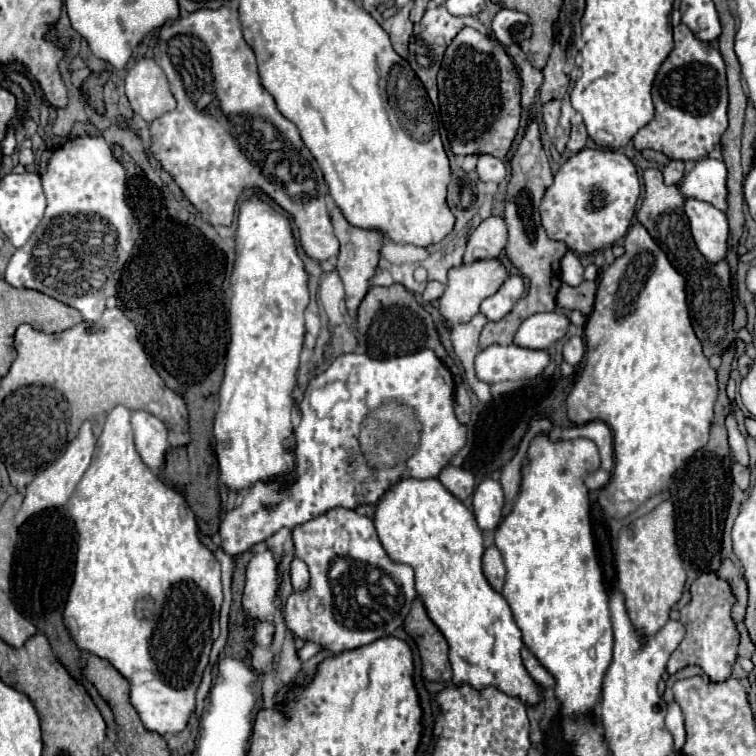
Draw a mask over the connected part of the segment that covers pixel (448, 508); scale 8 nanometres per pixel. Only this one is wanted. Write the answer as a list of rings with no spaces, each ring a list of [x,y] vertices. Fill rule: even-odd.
[[[401,478],[397,480],[377,502],[373,524],[379,534],[379,542],[385,548],[387,556],[397,564],[407,564],[415,572],[415,590],[427,610],[427,616],[445,636],[449,644],[449,660],[453,666],[453,682],[467,682],[473,688],[495,686],[509,696],[519,696],[527,704],[539,702],[539,686],[527,674],[521,662],[521,630],[517,628],[511,608],[505,598],[491,588],[481,570],[483,558],[483,536],[475,524],[473,512],[455,498],[437,478],[417,480]]]

